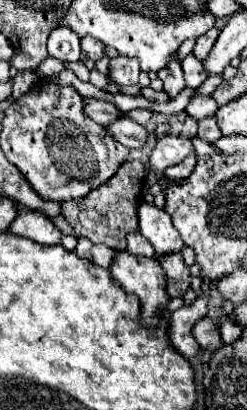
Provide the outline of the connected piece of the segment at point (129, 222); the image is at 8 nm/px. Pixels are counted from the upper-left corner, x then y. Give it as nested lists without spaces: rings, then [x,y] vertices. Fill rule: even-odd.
[[[126,161],[116,177],[108,181],[108,185],[100,185],[88,197],[80,201],[64,201],[62,215],[72,225],[74,233],[88,237],[92,243],[104,243],[112,249],[124,251],[126,235],[138,231],[138,205],[142,199],[142,187],[146,179],[146,169],[140,161]]]

